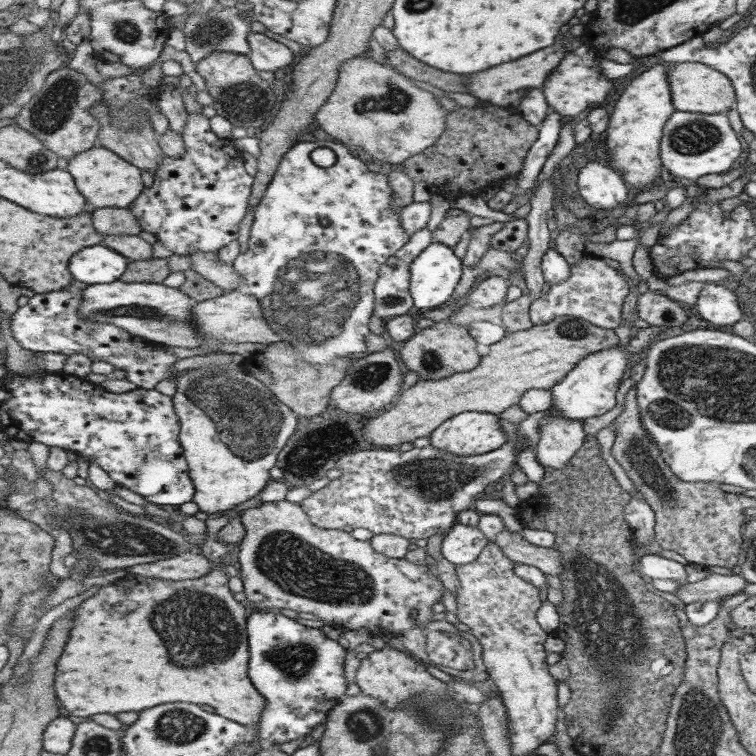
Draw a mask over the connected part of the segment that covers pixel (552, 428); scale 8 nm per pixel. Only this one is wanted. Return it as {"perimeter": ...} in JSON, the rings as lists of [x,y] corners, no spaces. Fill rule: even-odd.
{"perimeter":[[[547,411],[549,414],[541,418],[541,442],[536,454],[543,466],[563,471],[584,446],[588,434],[581,420],[567,420]]]}

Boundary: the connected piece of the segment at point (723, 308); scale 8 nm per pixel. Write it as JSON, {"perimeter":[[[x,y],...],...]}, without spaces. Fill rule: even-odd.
{"perimeter":[[[705,282],[690,311],[693,318],[702,318],[715,326],[732,326],[743,318],[735,292],[711,282]]]}

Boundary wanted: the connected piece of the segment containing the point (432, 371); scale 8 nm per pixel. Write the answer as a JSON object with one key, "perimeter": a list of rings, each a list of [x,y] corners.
{"perimeter":[[[447,320],[434,322],[430,327],[419,330],[403,344],[398,356],[405,368],[414,371],[419,379],[431,380],[472,371],[482,359],[477,352],[477,339],[469,329],[465,325],[449,323]]]}

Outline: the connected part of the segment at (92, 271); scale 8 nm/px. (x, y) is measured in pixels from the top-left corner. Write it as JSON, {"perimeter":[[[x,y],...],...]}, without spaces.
{"perimeter":[[[103,244],[83,248],[73,256],[71,270],[77,281],[86,284],[109,284],[128,271],[130,260],[116,249]]]}

